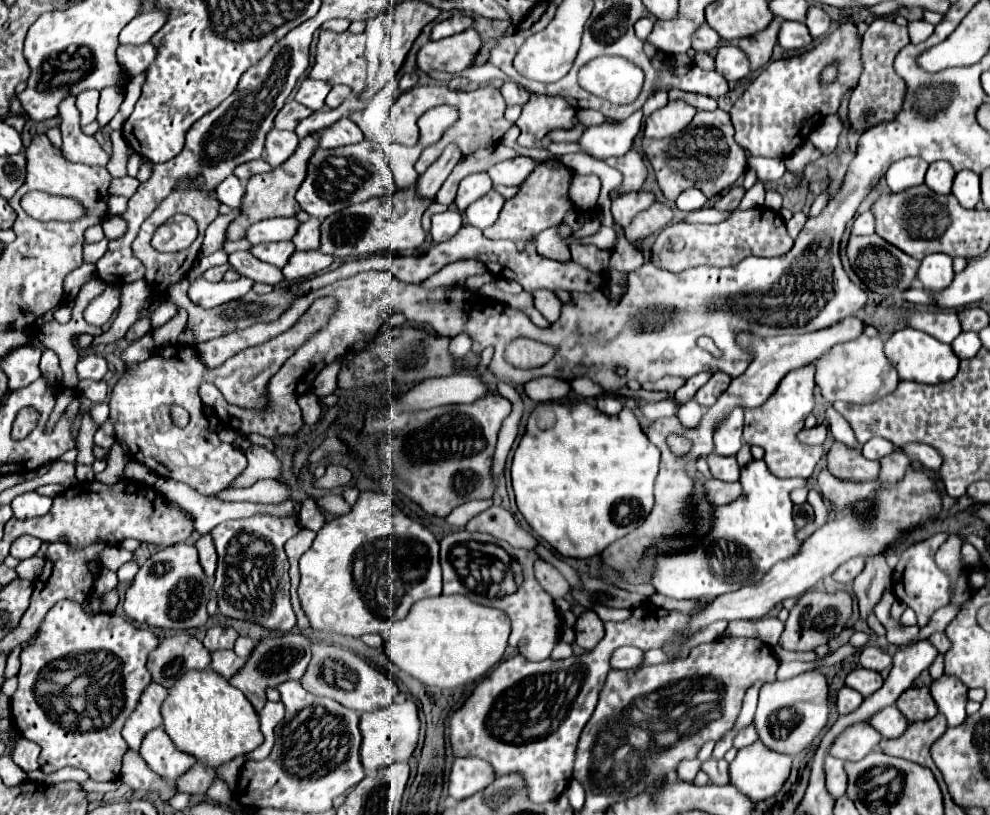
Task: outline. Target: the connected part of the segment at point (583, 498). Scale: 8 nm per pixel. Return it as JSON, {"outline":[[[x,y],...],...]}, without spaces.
{"outline":[[[628,399],[622,412],[616,416],[606,416],[602,414],[598,408],[590,406],[590,404],[574,404],[574,406],[562,406],[562,404],[538,404],[526,424],[526,434],[522,436],[516,452],[514,452],[514,460],[512,460],[512,486],[514,486],[514,494],[516,494],[516,504],[518,510],[522,512],[522,516],[528,520],[528,524],[534,528],[534,532],[544,538],[552,548],[556,548],[562,556],[566,558],[590,558],[600,554],[604,548],[608,548],[612,542],[624,538],[626,534],[630,534],[632,530],[636,530],[646,516],[650,514],[652,506],[654,506],[654,480],[658,476],[658,462],[660,462],[660,450],[648,440],[648,436],[642,432],[638,418],[634,414],[637,403],[634,399]]]}

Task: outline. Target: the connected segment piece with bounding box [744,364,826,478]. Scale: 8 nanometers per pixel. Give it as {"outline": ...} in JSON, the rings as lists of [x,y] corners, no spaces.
{"outline":[[[810,364],[786,374],[774,394],[766,400],[766,406],[762,404],[758,408],[746,410],[744,440],[750,446],[764,448],[764,462],[778,478],[808,478],[812,476],[820,458],[826,454],[824,446],[802,446],[796,440],[796,434],[804,428],[806,416],[814,408],[814,386],[814,364]]]}

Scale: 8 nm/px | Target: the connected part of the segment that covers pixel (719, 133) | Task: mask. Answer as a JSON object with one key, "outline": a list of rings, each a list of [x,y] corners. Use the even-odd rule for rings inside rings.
{"outline":[[[720,108],[714,112],[698,112],[680,134],[674,134],[670,138],[644,138],[642,148],[656,172],[656,180],[664,196],[672,202],[678,198],[680,192],[688,188],[698,188],[704,192],[706,198],[712,198],[730,188],[748,166],[744,150],[734,140],[730,116]]]}

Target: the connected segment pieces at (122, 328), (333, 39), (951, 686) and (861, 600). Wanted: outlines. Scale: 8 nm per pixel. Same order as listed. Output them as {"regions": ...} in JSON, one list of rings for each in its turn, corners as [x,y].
{"regions":[[[[140,279],[131,283],[131,285],[124,284],[121,287],[120,310],[118,316],[112,324],[112,328],[104,334],[98,336],[92,344],[92,348],[100,342],[104,344],[112,344],[120,338],[124,338],[124,334],[128,332],[128,326],[134,324],[138,319],[139,308],[142,307],[149,294],[149,286],[145,279]]],[[[320,32],[318,38],[318,46],[316,46],[316,64],[310,70],[312,80],[322,80],[328,82],[330,86],[336,84],[346,84],[352,88],[354,96],[360,96],[366,88],[366,78],[369,74],[376,74],[381,62],[378,59],[378,48],[382,44],[382,36],[376,36],[367,40],[366,34],[354,34],[354,32],[342,32],[342,34],[334,34],[334,32]]],[[[942,674],[930,686],[932,696],[938,704],[938,710],[948,718],[948,726],[954,728],[964,722],[966,718],[966,702],[968,702],[968,688],[956,676]]],[[[878,554],[878,556],[872,556],[866,560],[866,568],[852,584],[858,604],[860,604],[860,616],[864,620],[878,604],[882,592],[890,584],[890,578],[892,578],[892,570],[888,570],[884,554]]]]}

